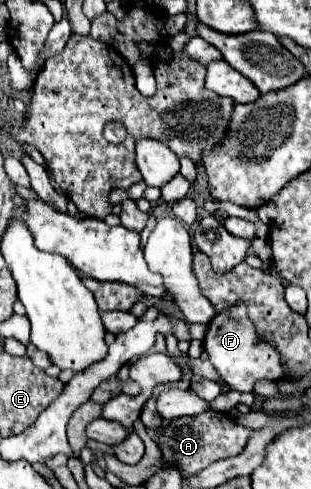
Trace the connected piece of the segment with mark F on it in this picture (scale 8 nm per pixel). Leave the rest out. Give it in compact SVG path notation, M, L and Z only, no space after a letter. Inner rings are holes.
M238 301L234 307L228 311L222 311L210 321L206 339L204 339L204 349L220 373L220 377L230 385L230 389L236 391L252 391L256 381L268 379L268 381L278 381L286 377L286 369L282 367L280 351L274 347L274 343L258 339L258 333L254 329L254 323L248 317L246 305Z

